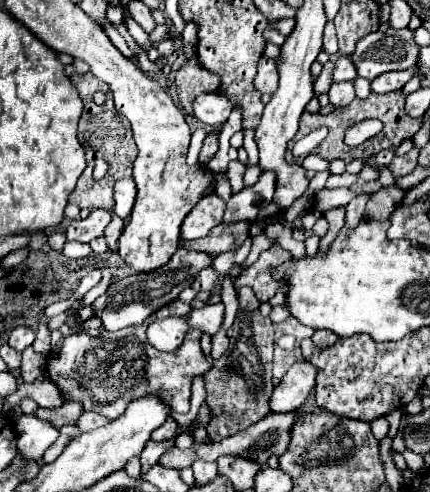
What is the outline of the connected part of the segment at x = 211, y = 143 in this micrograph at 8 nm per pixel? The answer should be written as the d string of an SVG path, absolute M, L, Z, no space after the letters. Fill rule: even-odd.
M211 132L211 134L207 134L207 138L203 142L203 148L201 148L197 166L207 166L211 162L211 158L215 156L217 150L219 150L219 134L217 132Z

